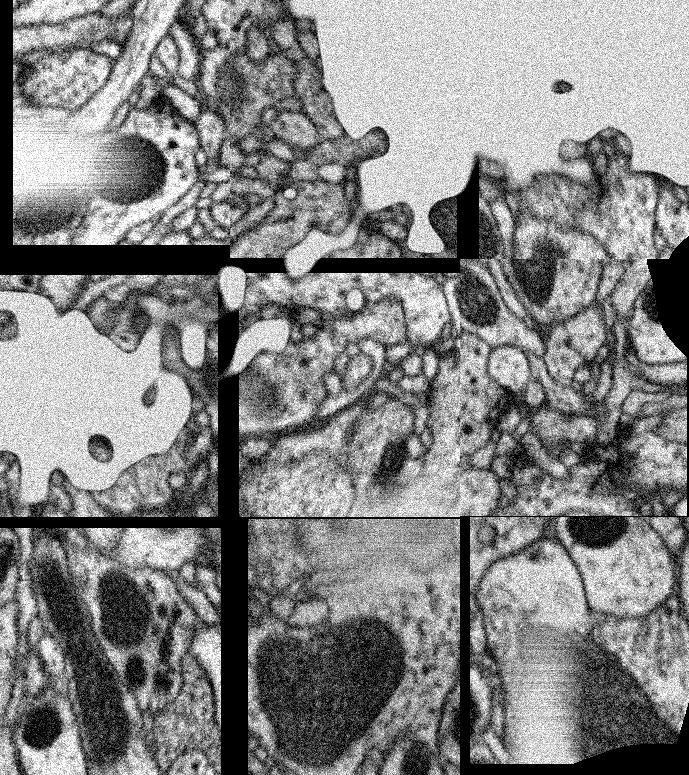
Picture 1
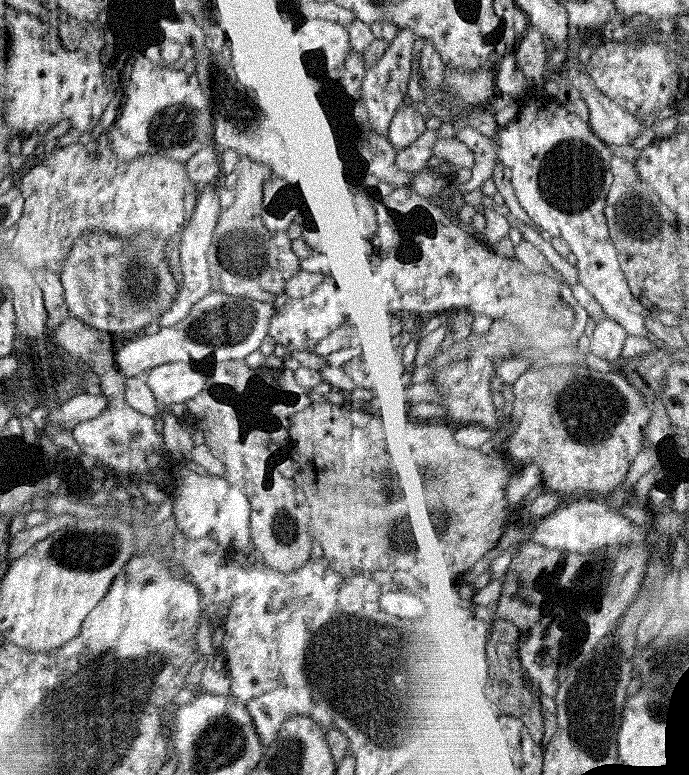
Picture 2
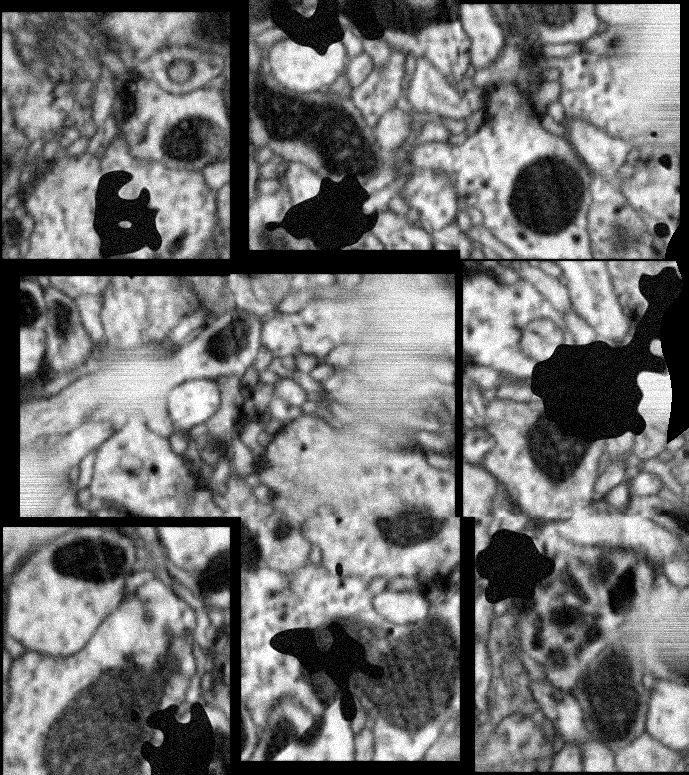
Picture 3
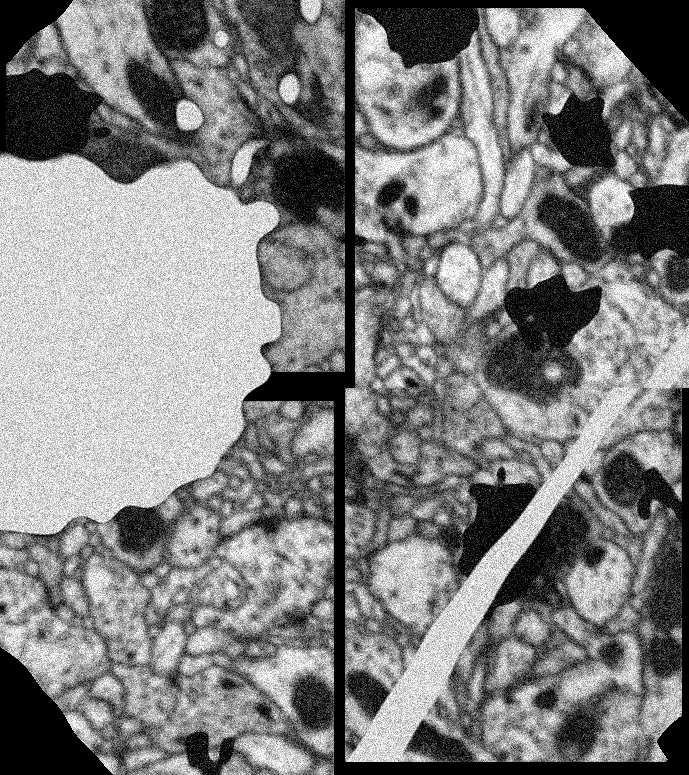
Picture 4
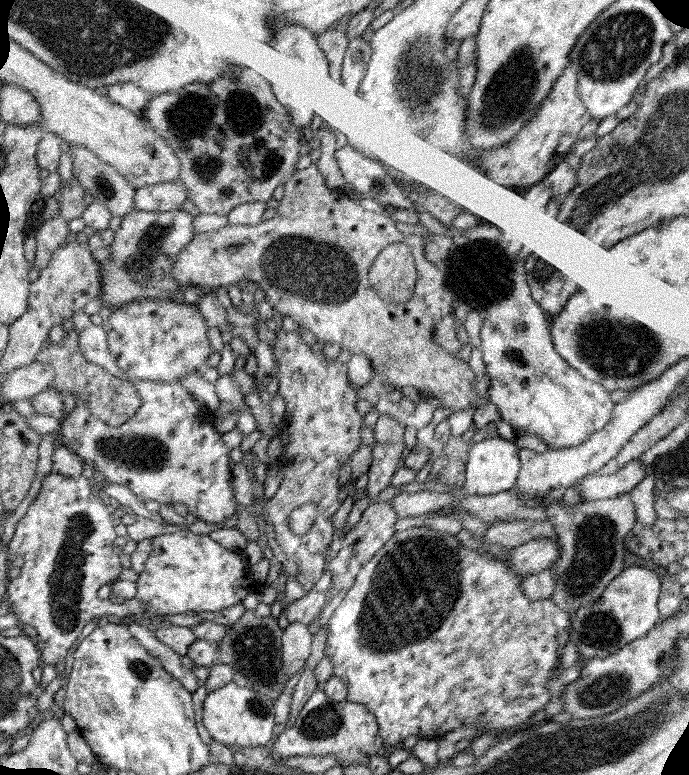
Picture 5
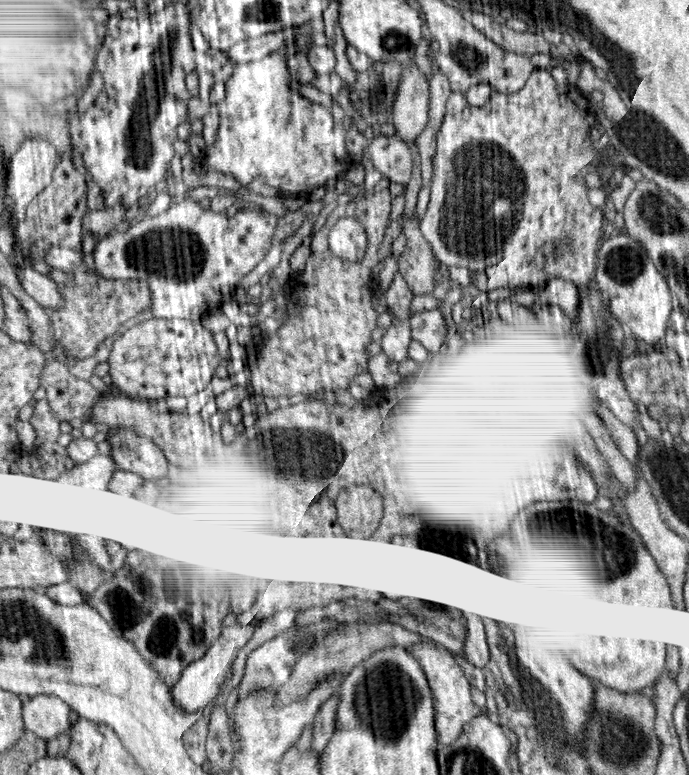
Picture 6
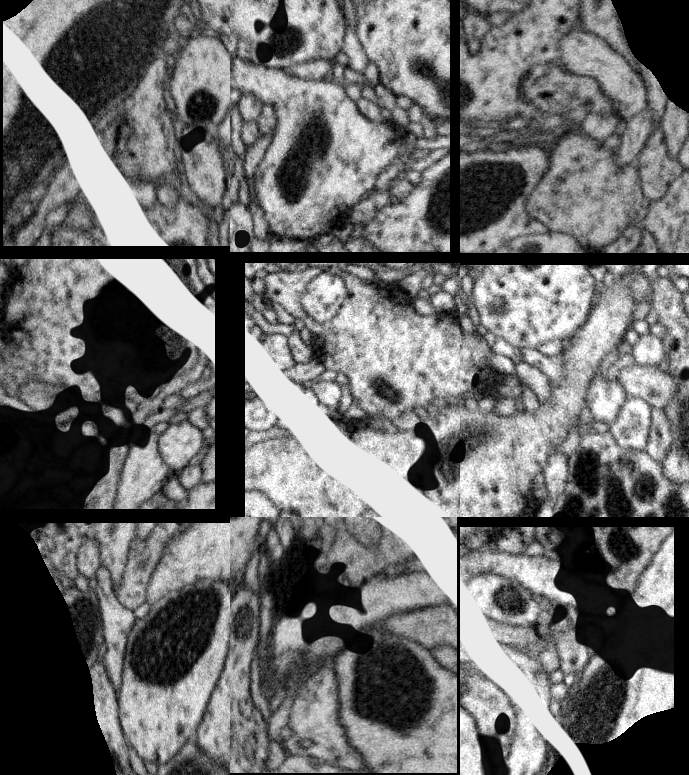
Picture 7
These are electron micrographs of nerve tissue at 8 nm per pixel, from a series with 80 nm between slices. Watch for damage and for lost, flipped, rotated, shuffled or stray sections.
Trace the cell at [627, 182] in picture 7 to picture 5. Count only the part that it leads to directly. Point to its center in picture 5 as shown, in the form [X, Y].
[111, 399]

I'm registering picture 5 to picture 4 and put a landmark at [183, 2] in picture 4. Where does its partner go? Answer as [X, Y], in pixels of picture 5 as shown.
[627, 47]

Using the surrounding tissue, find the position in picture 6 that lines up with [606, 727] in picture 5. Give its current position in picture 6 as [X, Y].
[667, 177]

